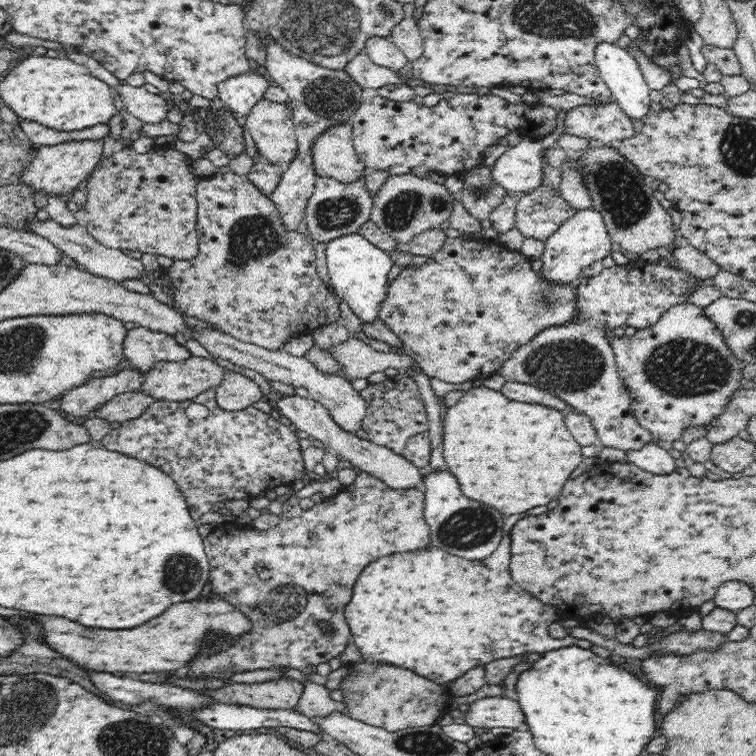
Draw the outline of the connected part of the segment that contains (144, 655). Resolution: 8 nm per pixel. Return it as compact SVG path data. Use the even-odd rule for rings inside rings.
M212 593L192 602L170 606L162 616L134 630L86 628L66 618L42 618L46 622L46 640L54 650L72 658L90 670L104 672L174 672L202 656L226 652L232 642L252 630L252 619L234 608L222 595Z

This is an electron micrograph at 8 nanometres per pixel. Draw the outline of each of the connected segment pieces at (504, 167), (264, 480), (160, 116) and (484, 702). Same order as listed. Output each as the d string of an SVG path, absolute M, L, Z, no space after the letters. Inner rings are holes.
M561 109L558 116L558 130L540 140L524 137L515 147L507 147L504 154L490 168L494 180L507 192L530 194L532 190L544 185L544 164L540 150L554 146L556 138L564 132L564 120L567 111Z
M213 389L186 402L159 399L159 402L150 406L150 409L146 410L140 418L114 425L109 434L97 442L97 445L112 452L134 456L168 474L184 496L190 516L198 522L200 516L210 512L212 505L216 502L250 500L282 484L296 487L302 478L302 451L299 448L299 440L291 432L292 427L283 425L278 419L253 407L237 412L226 412L218 408ZM191 404L205 406L208 409L208 416L196 420L188 418L186 410Z
M116 86L115 93L122 96L128 112L143 124L156 124L168 118L168 103L160 95L152 94L144 87Z
M506 696L477 700L466 714L468 725L490 728L498 733L526 727L526 717L520 703Z

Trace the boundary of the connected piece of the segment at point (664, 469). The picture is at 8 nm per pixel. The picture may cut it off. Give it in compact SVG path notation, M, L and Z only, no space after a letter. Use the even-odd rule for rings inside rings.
M657 442L644 446L638 452L626 452L626 454L627 460L631 464L650 474L666 476L678 469L672 456L667 450L657 445Z

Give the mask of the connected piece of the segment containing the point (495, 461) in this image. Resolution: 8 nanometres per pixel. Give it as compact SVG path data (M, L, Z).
M480 386L471 387L447 410L444 418L444 458L448 470L458 476L462 492L468 498L488 504L502 514L522 514L559 500L570 474L584 458L580 443L572 438L564 424L564 414L550 406L514 402L500 391Z

